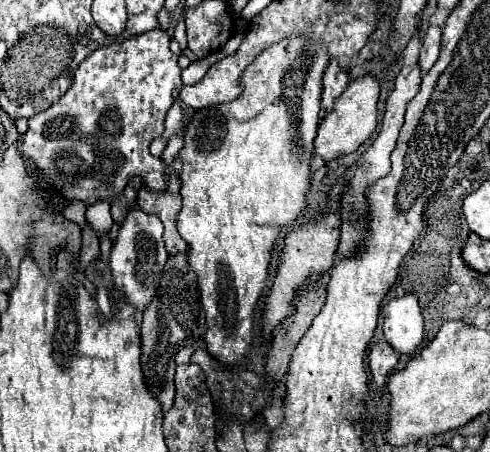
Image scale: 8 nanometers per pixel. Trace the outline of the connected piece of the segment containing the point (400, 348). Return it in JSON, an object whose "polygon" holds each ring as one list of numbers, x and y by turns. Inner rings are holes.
{"polygon":[[413,294,383,306,383,332,397,354,415,356,423,342,423,314]]}

